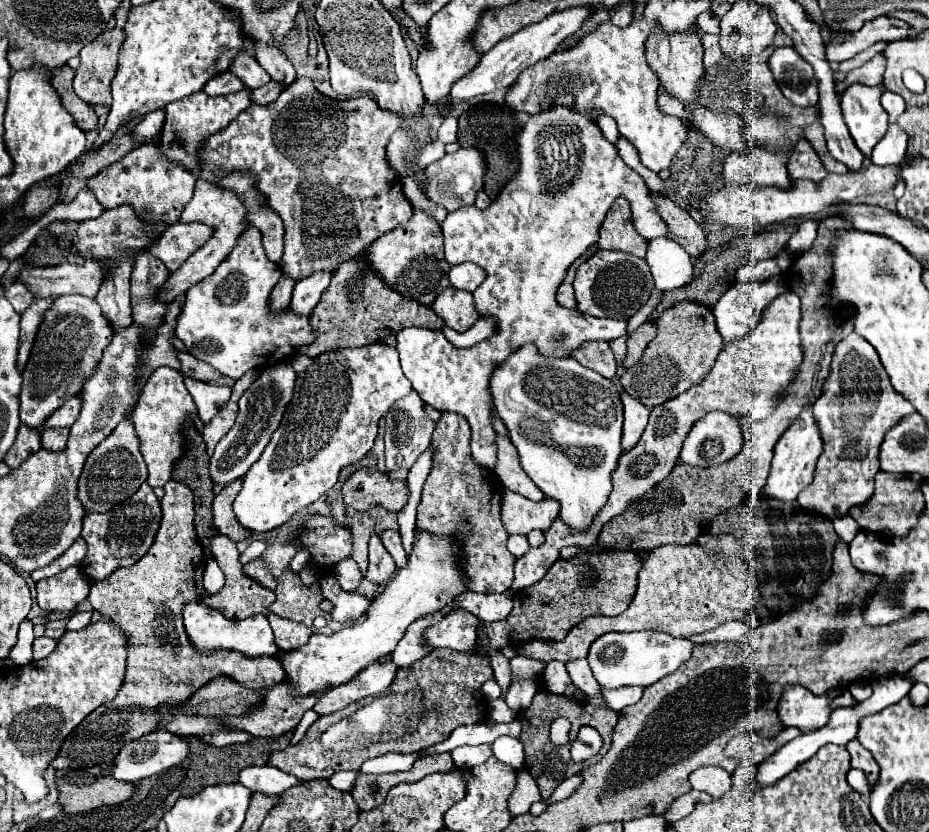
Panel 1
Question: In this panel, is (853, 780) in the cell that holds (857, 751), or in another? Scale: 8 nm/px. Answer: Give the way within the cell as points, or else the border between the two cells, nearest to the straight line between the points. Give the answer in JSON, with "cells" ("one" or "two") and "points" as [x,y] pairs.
{"cells":"two","points":[[851,768],[859,769],[859,771],[864,772],[867,780],[867,785],[869,786],[870,790]]}

